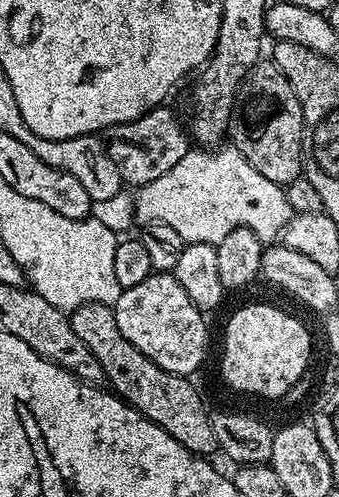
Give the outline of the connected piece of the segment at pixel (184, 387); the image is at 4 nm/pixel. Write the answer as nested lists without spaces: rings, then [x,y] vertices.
[[[83,303],[83,307],[72,310],[68,316],[72,330],[99,361],[105,372],[108,388],[116,396],[126,405],[138,409],[151,423],[163,427],[163,431],[183,443],[187,451],[203,458],[213,455],[209,453],[218,452],[210,410],[205,410],[196,387],[191,383],[192,380],[171,371],[163,371],[163,367],[159,367],[159,363],[151,363],[151,359],[147,359],[147,355],[143,355],[139,347],[127,343],[123,331],[119,331],[119,323],[115,323],[112,305]]]

